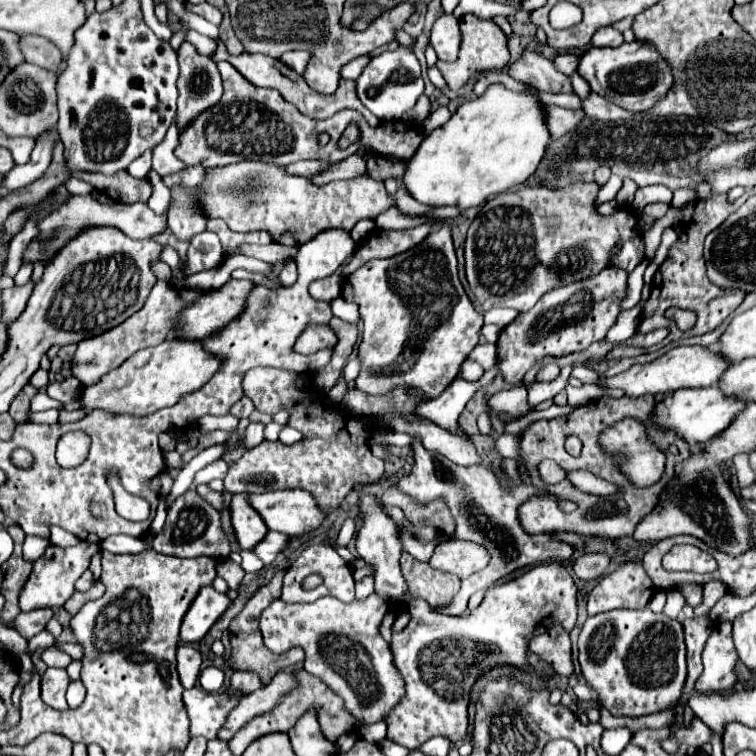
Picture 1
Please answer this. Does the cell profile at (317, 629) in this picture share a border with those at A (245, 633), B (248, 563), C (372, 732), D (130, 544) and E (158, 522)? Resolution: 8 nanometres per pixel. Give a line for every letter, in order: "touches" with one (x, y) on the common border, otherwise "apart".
A: touches (267, 647)
B: apart
C: touches (372, 723)
D: apart
E: apart

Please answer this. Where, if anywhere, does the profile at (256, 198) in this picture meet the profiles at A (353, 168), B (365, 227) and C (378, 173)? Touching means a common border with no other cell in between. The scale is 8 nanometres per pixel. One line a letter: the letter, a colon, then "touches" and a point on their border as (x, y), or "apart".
A: touches (336, 179)
B: touches (362, 219)
C: touches (373, 178)

